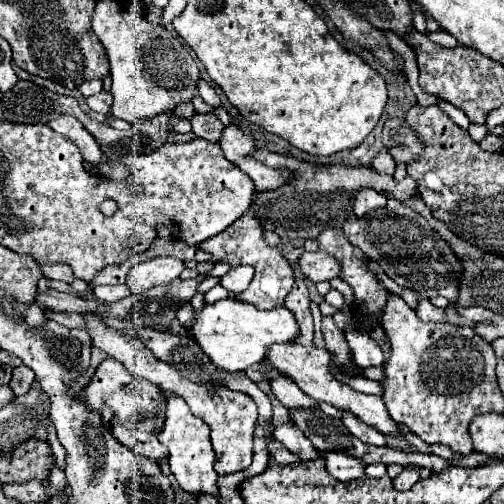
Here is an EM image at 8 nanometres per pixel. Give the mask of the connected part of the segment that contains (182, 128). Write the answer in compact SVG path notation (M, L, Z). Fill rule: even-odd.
M168 110L166 114L172 118L172 128L174 128L176 132L180 132L180 134L186 134L186 132L190 132L190 130L192 130L190 122L188 122L186 118L182 118L182 116L176 116L176 114L174 114L174 110Z

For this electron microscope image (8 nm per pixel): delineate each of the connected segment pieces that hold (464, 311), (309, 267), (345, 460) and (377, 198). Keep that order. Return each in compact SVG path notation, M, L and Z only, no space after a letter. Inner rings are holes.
M456 306L456 308L458 308L458 312L460 312L464 318L468 318L468 320L472 320L472 322L482 322L482 320L491 320L496 317L496 313L482 306L470 306L466 308Z
M324 250L304 252L300 256L300 270L312 282L322 282L322 280L330 282L332 278L340 276L340 264L330 254L324 254Z
M322 452L322 458L328 466L328 474L340 478L342 482L358 480L364 476L364 462L340 452Z
M362 188L356 194L356 200L354 200L354 214L364 216L364 214L368 214L376 208L384 208L384 206L386 206L386 196L384 194L378 194L372 188Z

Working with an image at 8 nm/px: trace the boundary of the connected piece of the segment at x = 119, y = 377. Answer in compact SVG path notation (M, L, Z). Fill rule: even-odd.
M104 360L98 366L88 388L84 388L82 396L88 398L88 404L102 414L104 424L110 428L114 438L120 440L124 446L128 446L136 454L154 460L168 456L168 448L158 442L158 434L164 424L164 398L158 386L152 386L152 382L144 378L136 378L118 360Z

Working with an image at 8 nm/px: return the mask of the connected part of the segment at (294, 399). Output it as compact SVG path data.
M268 372L268 380L272 384L274 396L286 406L286 408L316 408L316 400L308 398L292 380L288 380L282 374Z

